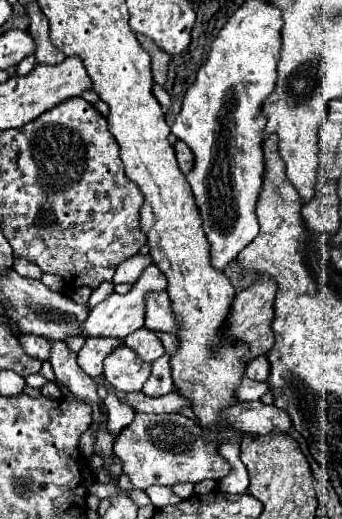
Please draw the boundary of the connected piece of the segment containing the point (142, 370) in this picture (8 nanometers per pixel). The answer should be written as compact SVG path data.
M122 344L114 354L106 356L104 378L120 392L140 392L152 370L150 362L142 362L132 350Z

